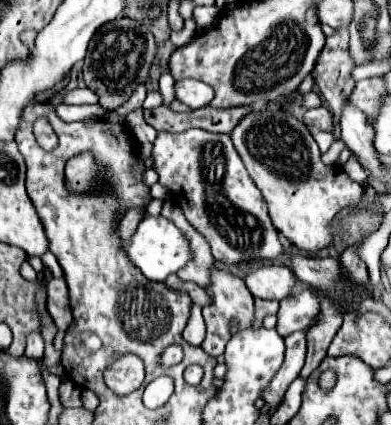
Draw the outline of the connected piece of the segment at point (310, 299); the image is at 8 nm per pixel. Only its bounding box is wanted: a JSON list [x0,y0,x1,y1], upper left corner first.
[275,288,320,338]

